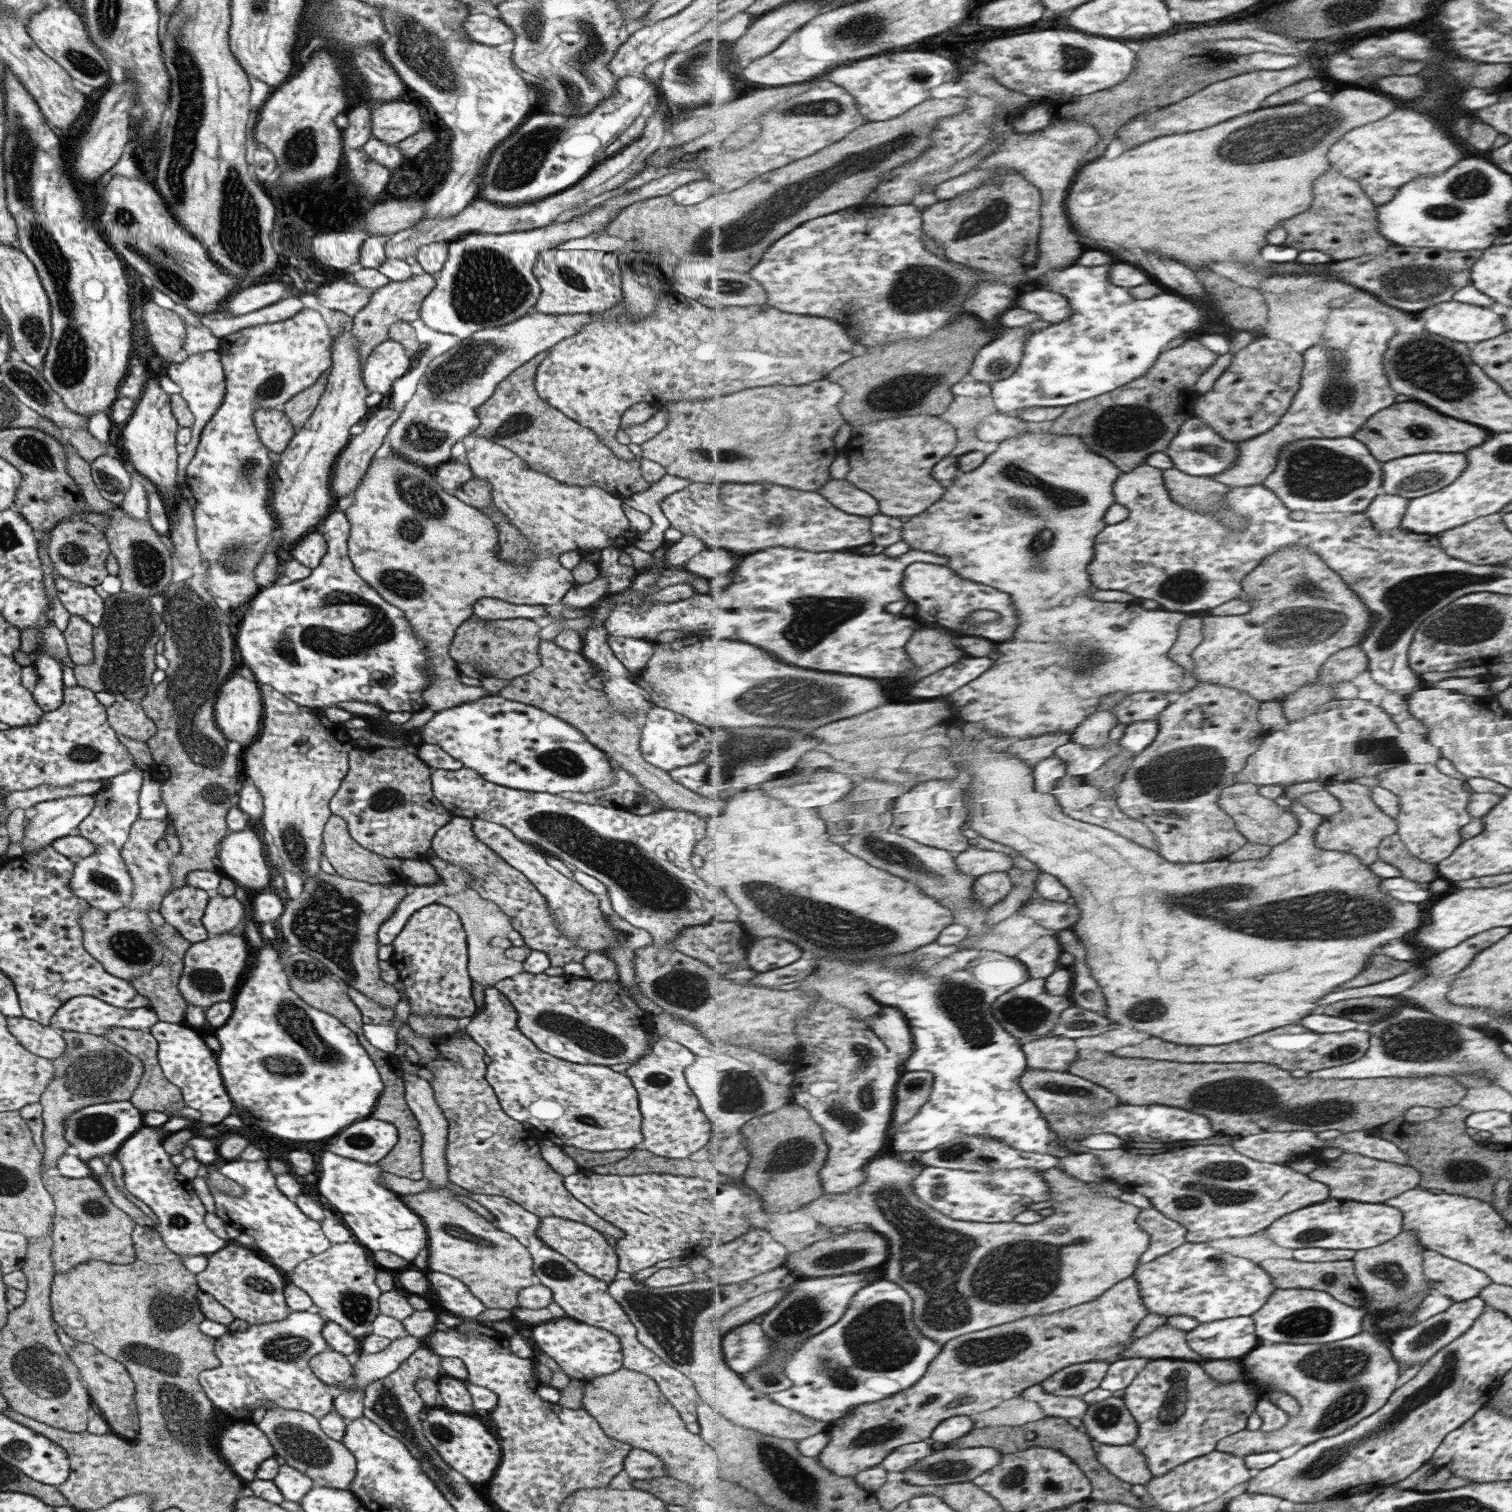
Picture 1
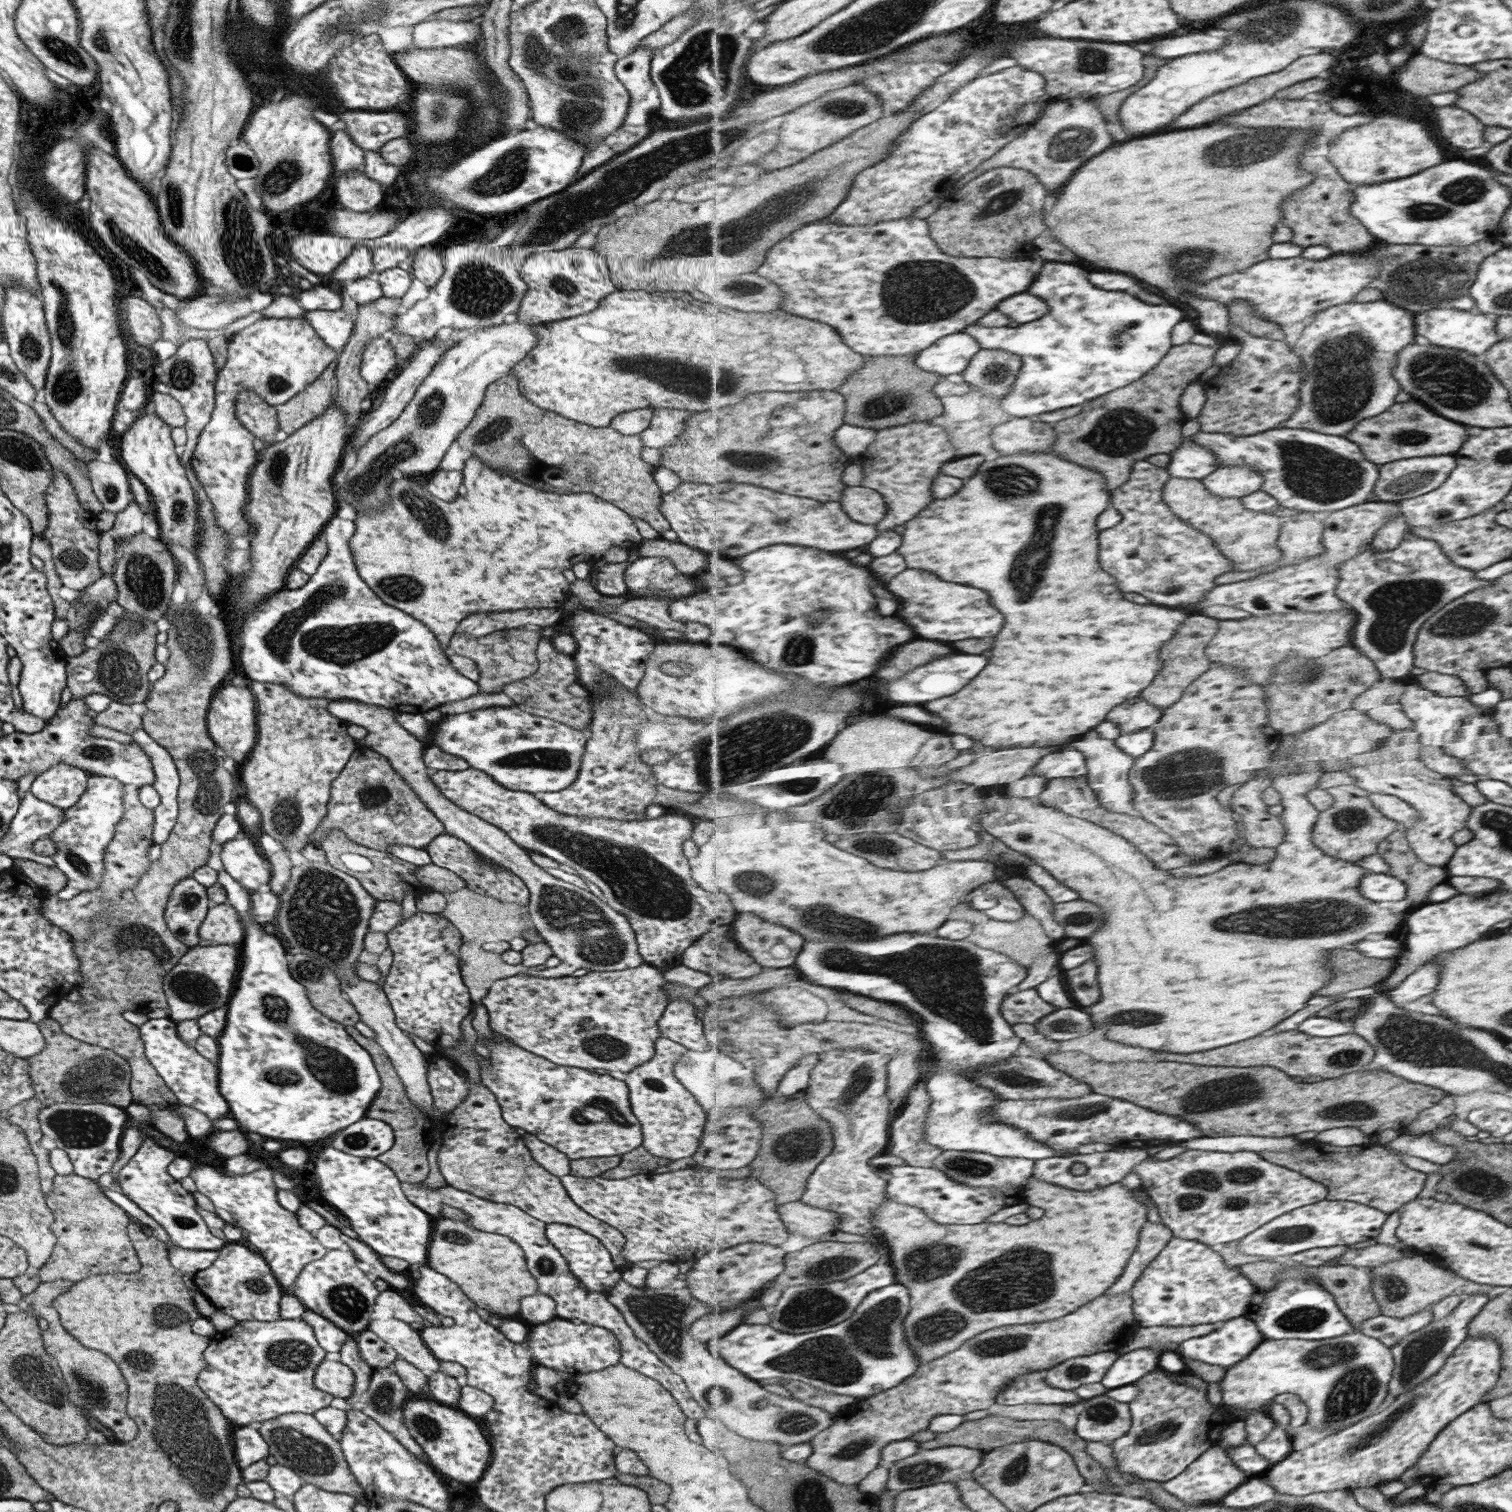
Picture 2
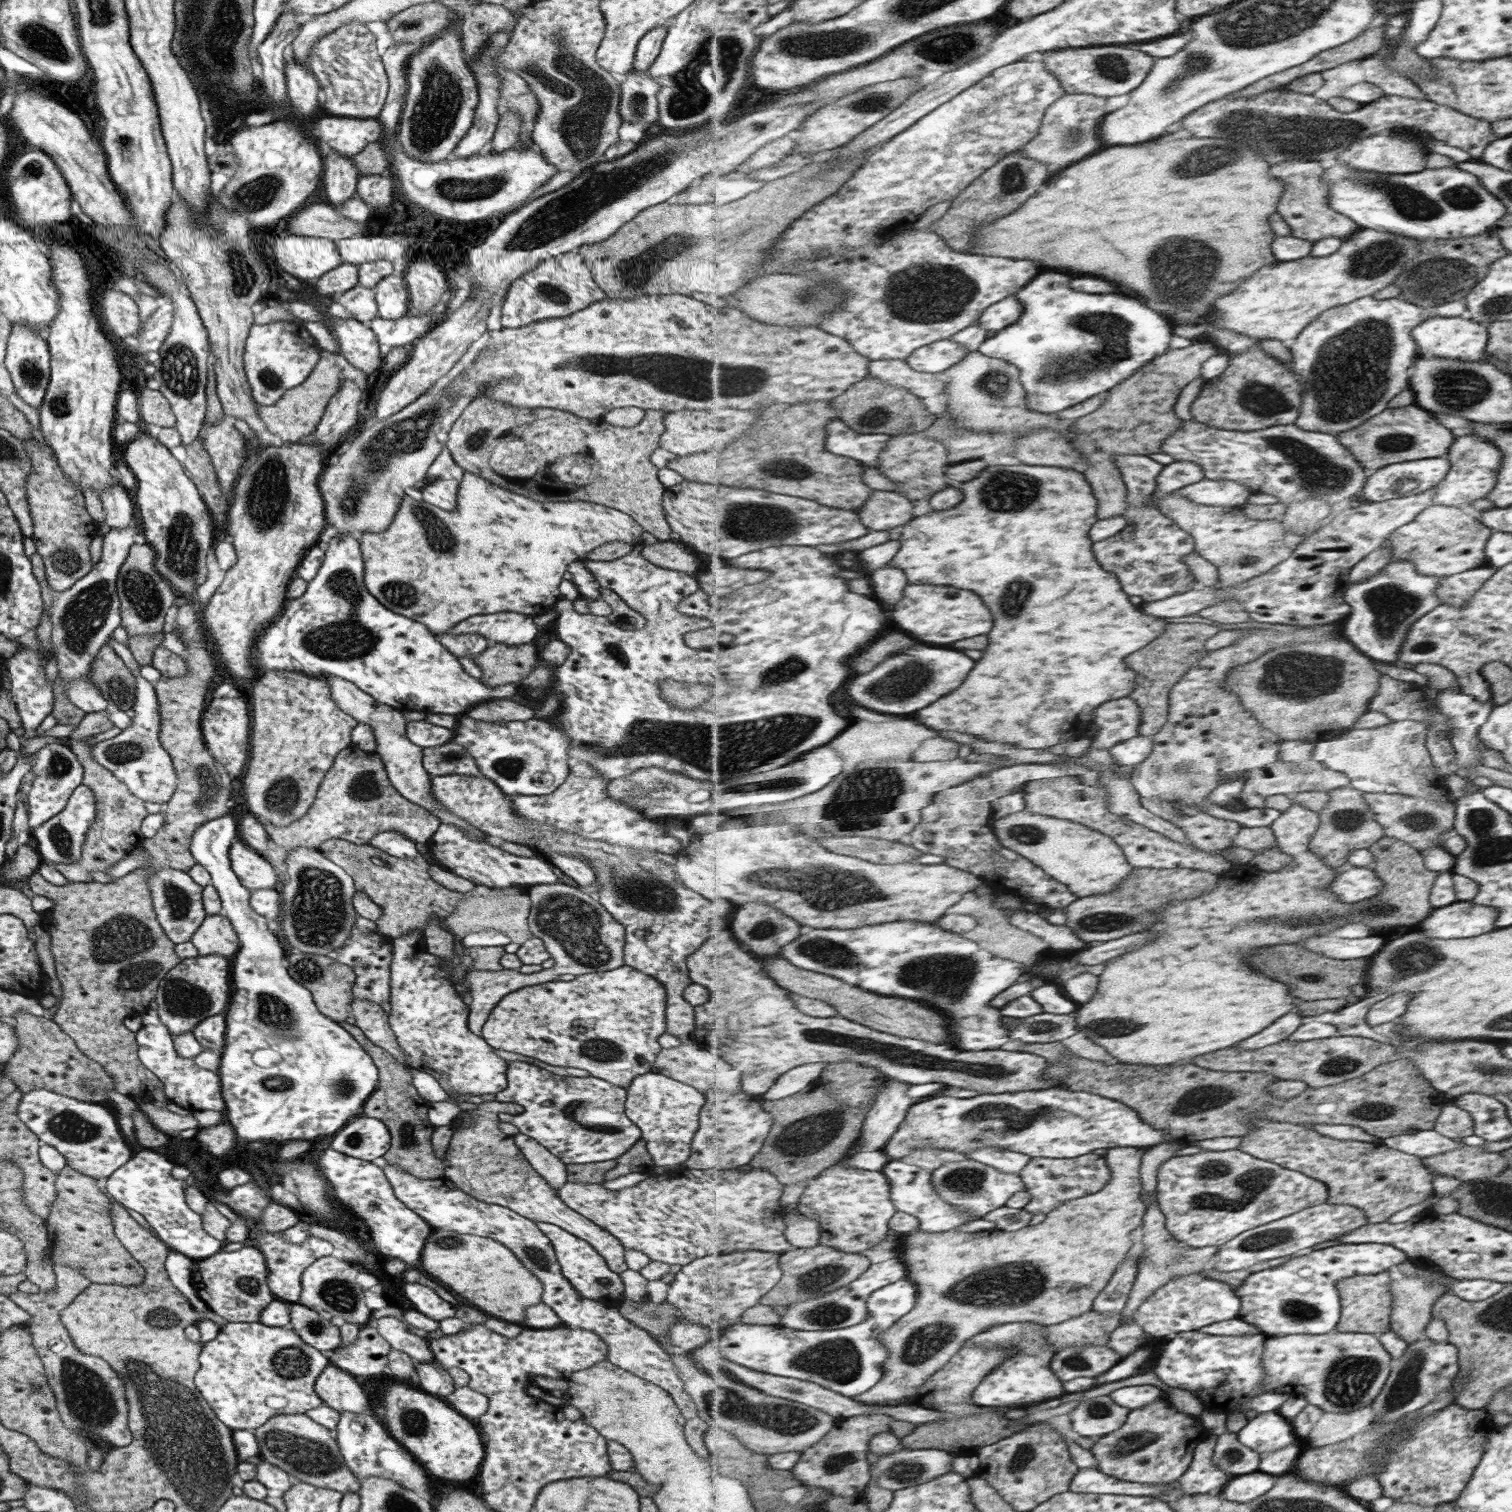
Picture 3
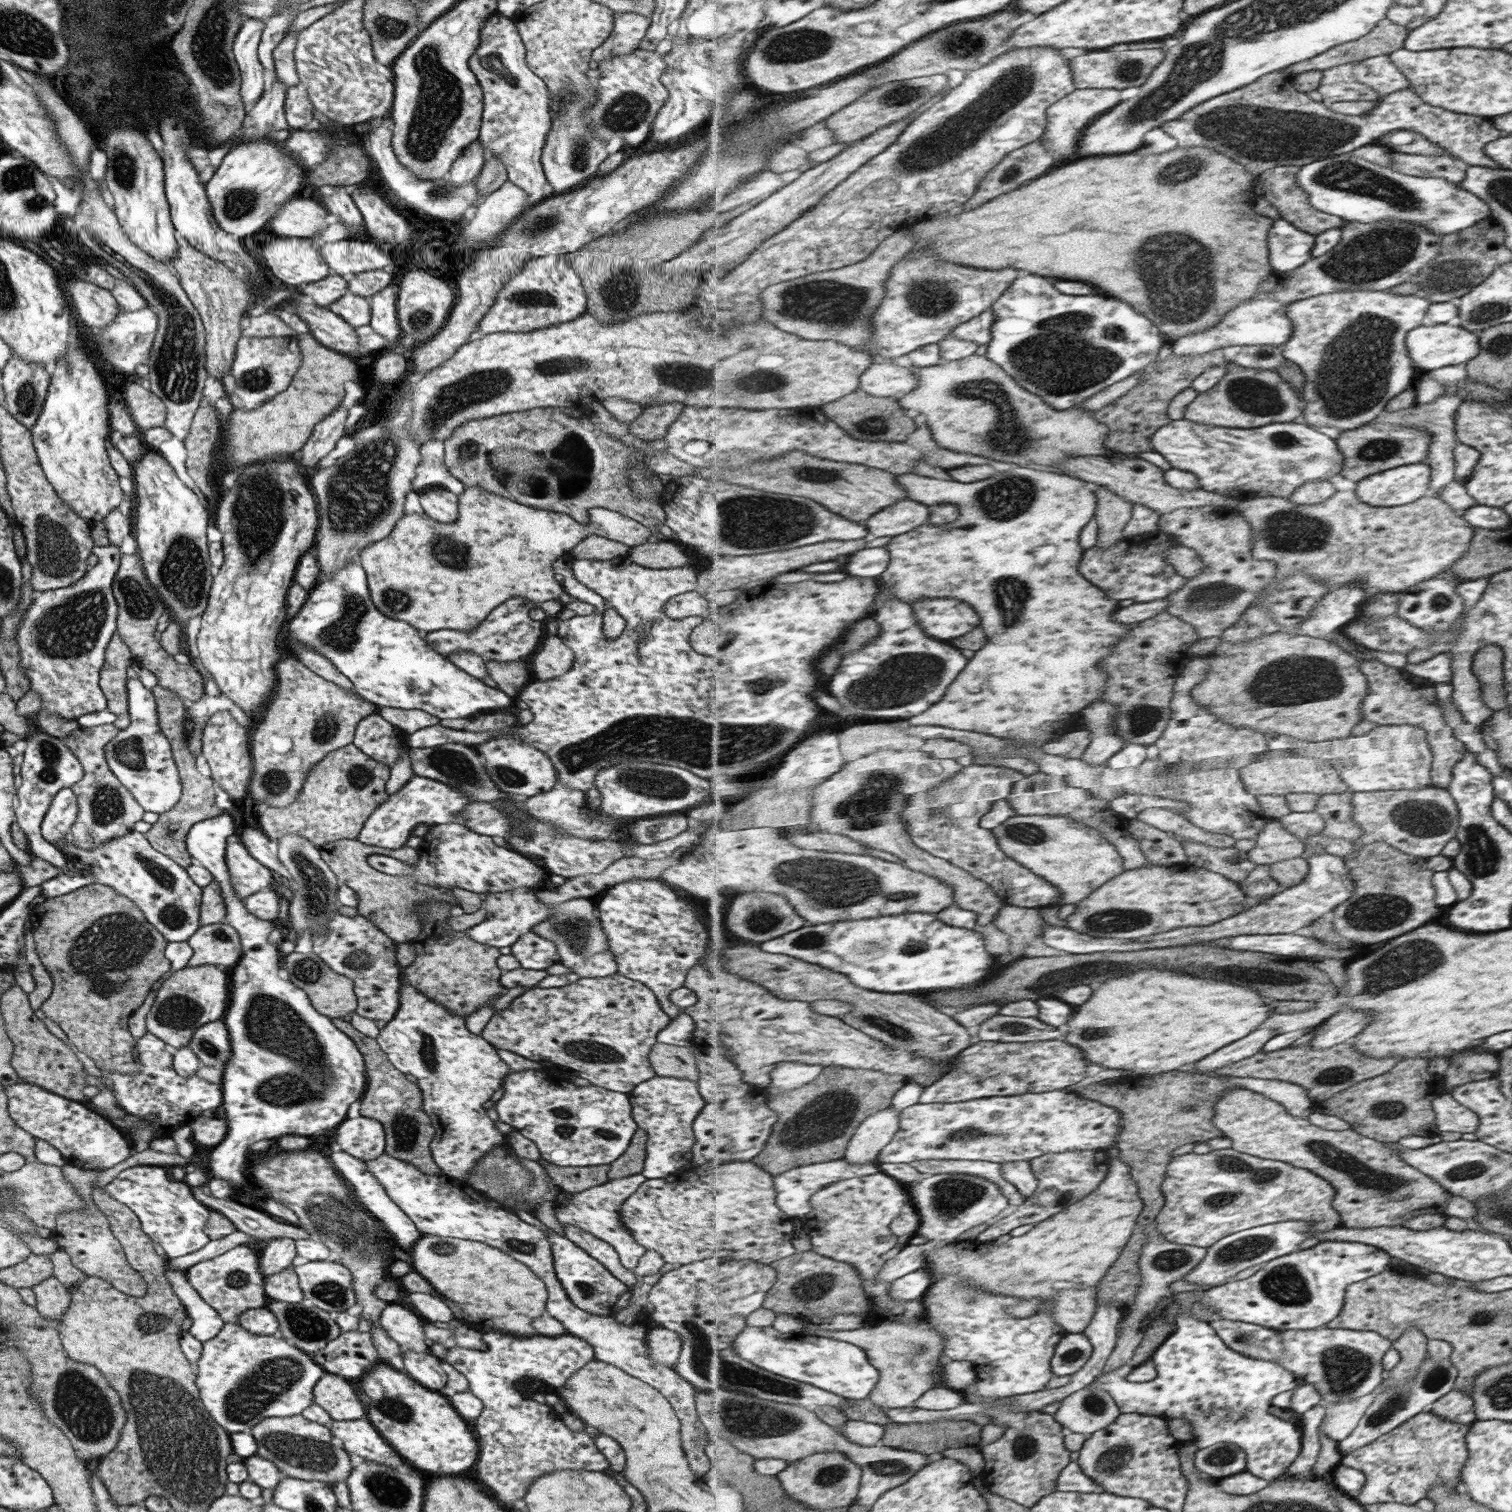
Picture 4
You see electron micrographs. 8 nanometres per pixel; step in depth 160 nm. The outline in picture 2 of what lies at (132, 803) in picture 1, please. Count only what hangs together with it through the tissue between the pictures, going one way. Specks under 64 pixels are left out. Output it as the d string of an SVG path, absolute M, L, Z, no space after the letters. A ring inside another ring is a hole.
M89 776L83 795L77 799L77 803L64 810L61 825L47 836L47 840L55 844L55 855L51 860L66 876L65 886L56 893L57 898L69 900L84 890L93 890L100 884L104 871L103 851L107 844L111 843L115 825L123 815L123 804L121 804L123 788L125 786L117 780L103 776Z

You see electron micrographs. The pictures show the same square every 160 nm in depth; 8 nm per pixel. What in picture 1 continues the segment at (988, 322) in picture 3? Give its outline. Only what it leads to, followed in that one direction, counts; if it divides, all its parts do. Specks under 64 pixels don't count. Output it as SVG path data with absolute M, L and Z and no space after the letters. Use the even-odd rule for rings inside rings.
M1039 288L1031 292L1021 292L1013 308L1035 312L1041 320L1049 320L1051 324L1069 319L1073 312L1069 300L1063 294Z

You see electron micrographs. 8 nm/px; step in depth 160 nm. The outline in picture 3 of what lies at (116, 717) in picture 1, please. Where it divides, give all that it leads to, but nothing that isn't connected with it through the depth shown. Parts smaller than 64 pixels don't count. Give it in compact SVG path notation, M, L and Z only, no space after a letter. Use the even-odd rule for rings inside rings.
M110 708L99 712L85 713L80 723L76 725L76 729L67 736L69 741L66 745L82 766L81 784L85 788L89 788L95 798L95 820L86 832L85 841L81 845L81 861L73 862L73 864L59 864L59 862L53 864L52 862L43 862L43 859L40 861L42 868L53 865L69 882L91 882L92 870L106 872L133 848L141 846L141 842L144 840L140 833L141 822L148 816L144 803L141 799L132 796L123 782L115 779L106 768L97 764L90 757L88 750L91 745L87 745L85 741L79 741L113 728L114 724L108 719L109 710Z

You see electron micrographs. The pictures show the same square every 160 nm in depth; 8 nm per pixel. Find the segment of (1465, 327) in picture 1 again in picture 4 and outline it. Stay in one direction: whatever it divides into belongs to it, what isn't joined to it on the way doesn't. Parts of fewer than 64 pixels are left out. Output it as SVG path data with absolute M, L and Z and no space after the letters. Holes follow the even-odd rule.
M1447 323L1422 324L1411 331L1406 338L1407 352L1409 352L1411 360L1413 360L1413 366L1419 368L1419 370L1425 370L1425 372L1435 370L1435 368L1439 369L1441 366L1467 364L1474 359L1474 356L1478 354L1477 350L1479 350L1478 338L1475 334L1467 332L1467 330L1459 328L1459 326L1449 326Z

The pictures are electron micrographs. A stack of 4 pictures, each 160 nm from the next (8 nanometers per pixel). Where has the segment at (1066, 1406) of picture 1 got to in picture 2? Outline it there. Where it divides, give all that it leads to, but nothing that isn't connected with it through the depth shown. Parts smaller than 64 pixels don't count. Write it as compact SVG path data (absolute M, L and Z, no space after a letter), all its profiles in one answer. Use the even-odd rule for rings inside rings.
M1045 1370L1023 1374L997 1395L999 1404L1015 1406L1022 1404L1078 1404L1082 1398L1073 1391L1055 1388L1046 1381Z

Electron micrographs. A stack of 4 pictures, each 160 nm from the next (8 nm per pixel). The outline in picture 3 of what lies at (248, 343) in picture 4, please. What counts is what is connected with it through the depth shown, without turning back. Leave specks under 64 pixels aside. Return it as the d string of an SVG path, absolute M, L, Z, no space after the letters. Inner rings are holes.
M271 322L249 328L244 341L242 354L242 370L250 384L255 405L271 405L291 387L301 384L317 365L320 357L320 347L302 327L301 322Z

